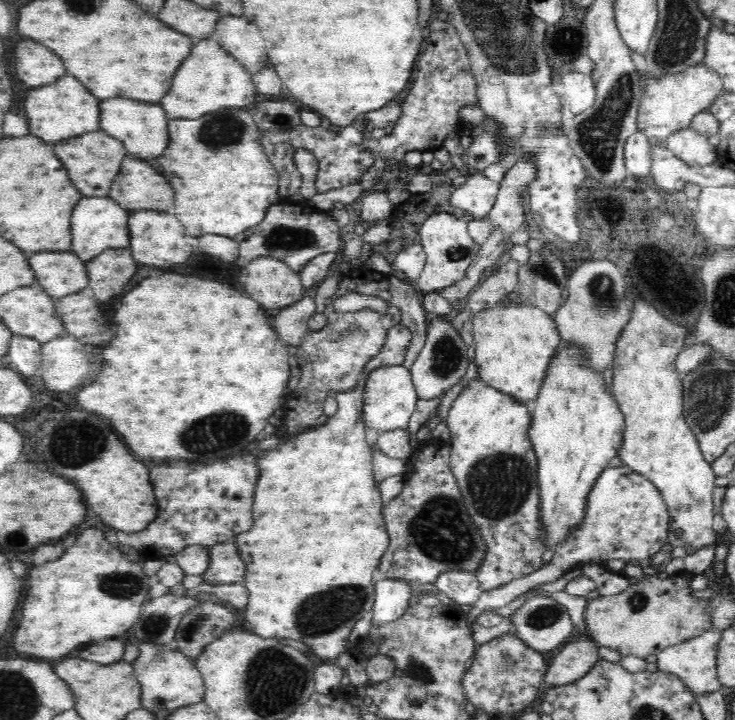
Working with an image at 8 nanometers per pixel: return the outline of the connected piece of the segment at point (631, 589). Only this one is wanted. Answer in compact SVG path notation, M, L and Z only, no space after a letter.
M648 571L648 576L644 577L637 584L628 585L624 591L611 594L599 595L596 598L588 600L586 608L584 608L584 622L586 622L586 633L599 644L617 650L621 656L633 654L639 658L645 659L646 656L657 654L665 646L688 640L692 636L698 636L700 628L704 628L706 616L702 614L702 599L694 600L692 596L688 596L686 592L693 589L688 586L688 582L692 580L692 574L687 572L686 578L674 575L672 580L668 576L668 580L658 580L658 576Z

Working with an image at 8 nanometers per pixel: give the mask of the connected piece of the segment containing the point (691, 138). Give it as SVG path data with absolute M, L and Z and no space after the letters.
M691 128L674 131L665 138L664 145L672 155L691 167L710 165L717 160L717 150L708 136Z

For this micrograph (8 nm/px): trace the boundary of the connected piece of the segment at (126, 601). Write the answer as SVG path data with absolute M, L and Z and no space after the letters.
M86 528L78 534L76 542L64 550L58 560L32 566L28 570L28 590L22 600L20 618L14 630L14 646L18 652L28 656L38 656L40 660L64 658L82 644L94 643L102 638L118 638L125 634L138 620L144 602L154 580L144 572L140 560L130 560L120 546L111 542L102 530Z

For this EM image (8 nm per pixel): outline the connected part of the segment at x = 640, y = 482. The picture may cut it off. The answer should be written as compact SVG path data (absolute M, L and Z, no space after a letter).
M610 464L598 473L593 483L586 494L581 521L572 525L562 536L562 540L553 546L554 556L532 574L505 584L502 588L482 592L465 615L469 623L486 610L506 606L518 595L538 584L560 580L577 565L611 558L620 558L627 562L642 560L663 550L667 542L669 514L660 492L652 485L652 481L629 466Z

